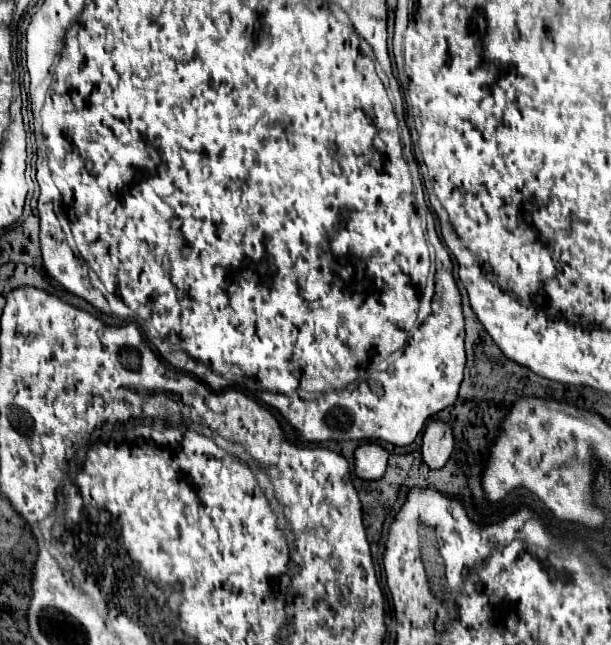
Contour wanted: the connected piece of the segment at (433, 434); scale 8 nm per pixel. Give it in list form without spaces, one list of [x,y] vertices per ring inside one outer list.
[[[432,420],[422,438],[422,458],[430,468],[442,468],[454,450],[454,432],[448,422]]]

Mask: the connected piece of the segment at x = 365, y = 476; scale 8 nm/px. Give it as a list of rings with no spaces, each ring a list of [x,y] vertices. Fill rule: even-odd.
[[[362,444],[354,452],[354,474],[360,480],[378,480],[386,472],[388,452],[378,444]]]

